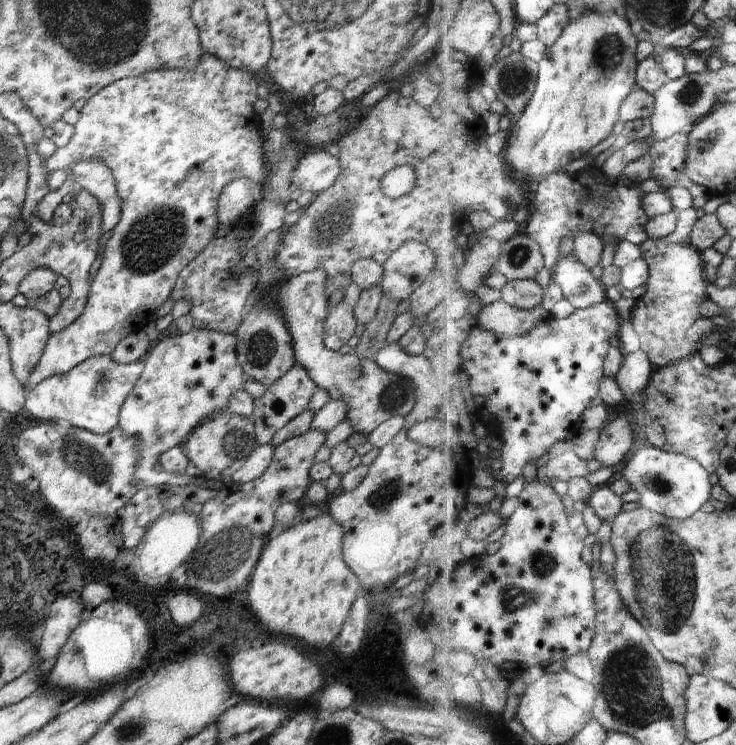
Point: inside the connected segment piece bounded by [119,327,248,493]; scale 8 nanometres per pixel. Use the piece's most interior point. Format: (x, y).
(188, 378)

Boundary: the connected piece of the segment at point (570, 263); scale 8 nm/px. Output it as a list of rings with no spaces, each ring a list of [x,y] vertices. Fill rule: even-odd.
[[[576,254],[560,262],[556,280],[562,284],[566,298],[576,308],[590,308],[608,300],[606,288],[602,286],[602,282],[592,274],[588,266],[584,266],[578,260]]]

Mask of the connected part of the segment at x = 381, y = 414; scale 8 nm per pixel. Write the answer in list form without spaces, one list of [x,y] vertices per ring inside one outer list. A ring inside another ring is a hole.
[[[313,270],[295,277],[282,277],[279,283],[274,283],[271,287],[264,289],[263,294],[273,301],[281,313],[286,328],[290,332],[291,348],[297,364],[304,368],[318,389],[322,388],[328,392],[330,400],[344,401],[348,404],[345,420],[349,418],[351,421],[353,433],[370,434],[390,417],[405,417],[412,410],[415,403],[414,384],[409,379],[382,370],[374,360],[360,359],[356,354],[343,355],[326,348],[323,336],[325,334],[325,318],[328,316],[329,307],[328,297],[325,296],[324,289],[325,274],[321,270]]]

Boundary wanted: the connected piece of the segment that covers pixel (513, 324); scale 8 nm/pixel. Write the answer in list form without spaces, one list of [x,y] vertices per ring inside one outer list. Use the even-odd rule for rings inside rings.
[[[506,302],[490,304],[488,308],[477,308],[475,324],[488,330],[494,330],[498,334],[508,336],[528,336],[540,322],[544,322],[550,316],[550,312],[544,306],[538,306],[534,310],[520,310]],[[482,312],[482,316],[480,316]]]

